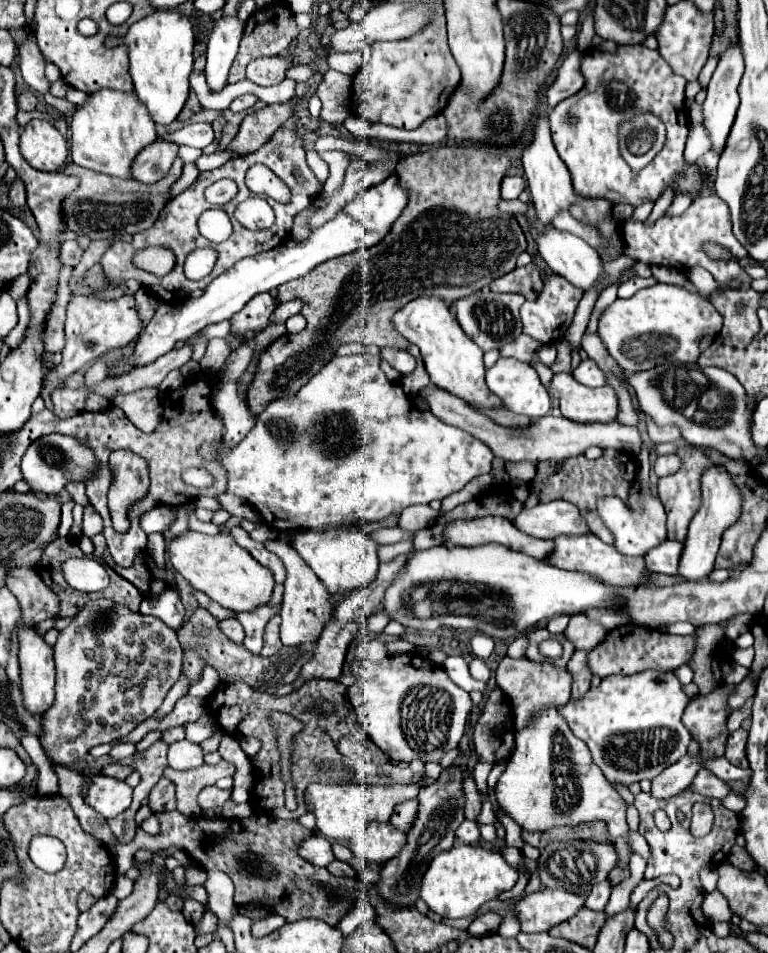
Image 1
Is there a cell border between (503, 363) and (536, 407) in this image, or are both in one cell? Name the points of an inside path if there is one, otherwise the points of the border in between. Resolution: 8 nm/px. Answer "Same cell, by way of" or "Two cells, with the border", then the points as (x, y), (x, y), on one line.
Same cell, by way of (525, 381)

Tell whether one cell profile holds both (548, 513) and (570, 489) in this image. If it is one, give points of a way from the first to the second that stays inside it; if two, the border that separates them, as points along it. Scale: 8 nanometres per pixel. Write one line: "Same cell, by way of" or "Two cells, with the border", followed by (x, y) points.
Two cells, with the border (540, 503), (565, 500), (576, 505), (582, 518), (588, 525), (589, 533)

